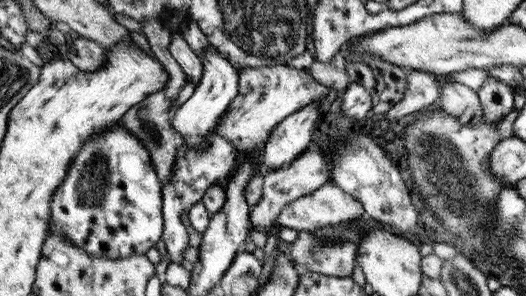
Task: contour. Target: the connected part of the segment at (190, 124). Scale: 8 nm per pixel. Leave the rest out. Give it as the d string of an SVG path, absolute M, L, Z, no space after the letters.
M211 45L206 50L202 59L203 74L200 84L194 89L191 97L186 99L180 107L176 108L171 126L176 130L181 138L184 138L186 148L198 150L200 146L206 146L206 137L217 133L226 108L232 104L239 90L239 72L236 71Z

